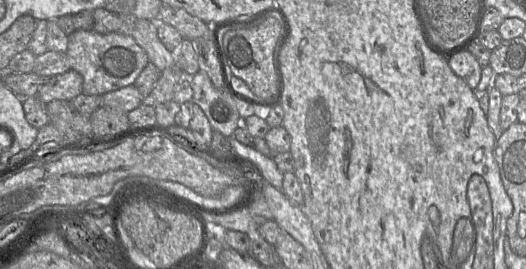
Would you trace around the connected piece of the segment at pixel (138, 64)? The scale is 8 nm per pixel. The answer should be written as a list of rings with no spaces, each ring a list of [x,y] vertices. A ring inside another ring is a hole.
[[[75,30],[68,37],[66,55],[71,70],[82,76],[82,93],[86,95],[103,95],[133,85],[149,63],[145,50],[127,32],[100,34],[93,30]]]

